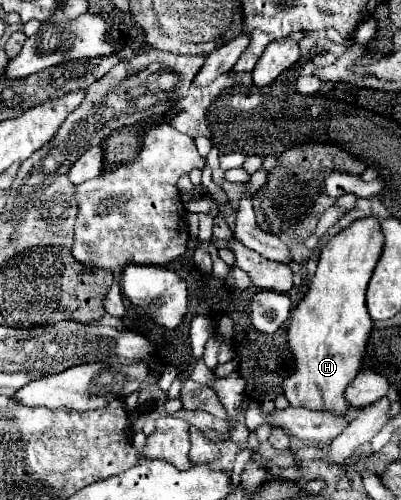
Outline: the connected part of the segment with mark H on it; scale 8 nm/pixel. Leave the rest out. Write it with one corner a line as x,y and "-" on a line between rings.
376,215
356,219
322,247
318,269
308,283
308,293
294,307
290,319
288,343
296,359
294,373
284,381
284,395
290,405
338,413
346,411
344,389
360,371
372,331
364,295
382,247
384,235

